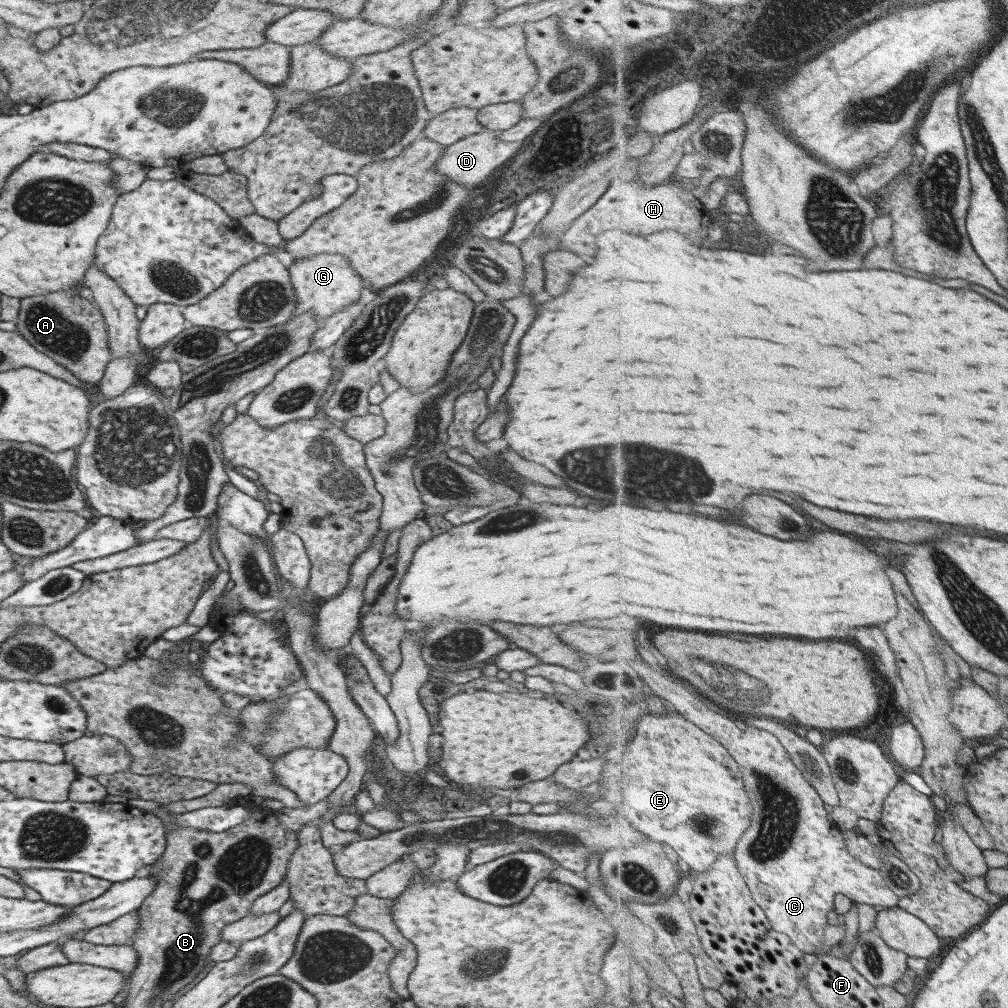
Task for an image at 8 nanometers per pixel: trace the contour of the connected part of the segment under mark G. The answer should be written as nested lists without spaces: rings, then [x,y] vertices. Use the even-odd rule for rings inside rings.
[[[319,254],[293,261],[289,265],[288,274],[297,303],[291,319],[309,311],[320,325],[337,311],[356,302],[364,286],[349,266],[349,261],[340,255]]]

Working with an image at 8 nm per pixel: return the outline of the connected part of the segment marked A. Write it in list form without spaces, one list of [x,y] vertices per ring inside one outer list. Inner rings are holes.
[[[61,290],[41,296],[20,299],[20,306],[15,319],[17,332],[35,350],[46,354],[53,362],[64,366],[81,383],[97,385],[102,378],[105,367],[110,361],[110,352],[106,341],[106,329],[103,316],[94,304],[77,297],[71,290]]]

